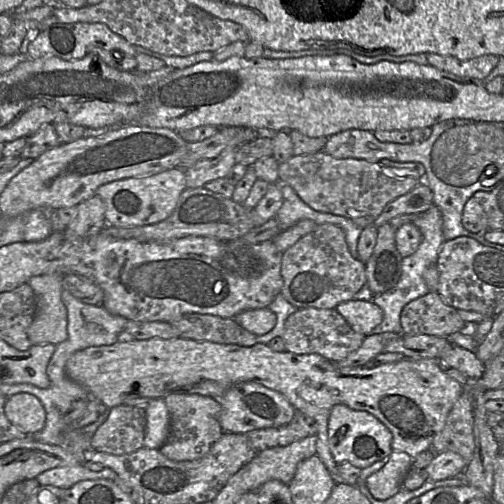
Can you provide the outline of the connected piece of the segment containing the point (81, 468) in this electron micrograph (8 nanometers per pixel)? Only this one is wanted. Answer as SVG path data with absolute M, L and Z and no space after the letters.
M84 465L64 466L47 470L36 477L40 486L69 488L83 480L108 479L121 486L118 475L111 468L92 471Z

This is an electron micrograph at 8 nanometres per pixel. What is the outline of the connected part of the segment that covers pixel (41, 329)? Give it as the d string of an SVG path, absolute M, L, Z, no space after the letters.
M37 275L28 283L35 294L36 311L28 328L32 344L58 345L67 337L67 309L62 299L64 275Z

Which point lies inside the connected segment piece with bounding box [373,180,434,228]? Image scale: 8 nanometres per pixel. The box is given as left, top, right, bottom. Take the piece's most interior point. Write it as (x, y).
(419, 199)

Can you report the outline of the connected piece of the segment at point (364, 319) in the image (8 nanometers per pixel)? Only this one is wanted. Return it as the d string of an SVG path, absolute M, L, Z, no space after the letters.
M349 300L339 303L335 309L341 314L351 328L365 336L380 324L382 310L371 300Z

